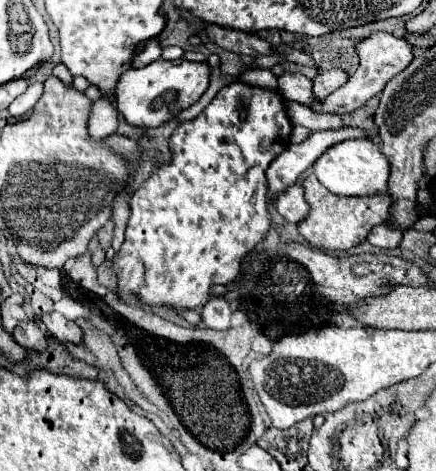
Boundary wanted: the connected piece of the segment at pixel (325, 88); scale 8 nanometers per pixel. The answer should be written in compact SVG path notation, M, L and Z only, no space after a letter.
M331 69L331 71L319 71L317 77L313 79L313 95L317 99L323 99L337 91L341 85L347 83L347 75L341 69Z

